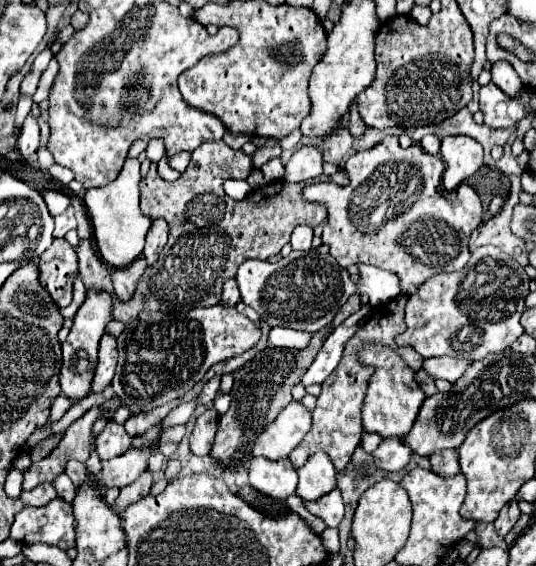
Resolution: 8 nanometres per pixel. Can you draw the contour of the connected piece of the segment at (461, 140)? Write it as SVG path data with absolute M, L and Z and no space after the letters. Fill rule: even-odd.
M449 135L441 141L441 159L445 163L443 185L455 189L483 165L483 147L467 135Z

